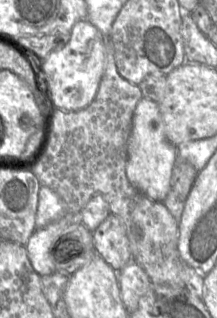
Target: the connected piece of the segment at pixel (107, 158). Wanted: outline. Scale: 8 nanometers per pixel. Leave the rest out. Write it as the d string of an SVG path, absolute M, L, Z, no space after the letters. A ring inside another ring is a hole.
M105 37L105 68L94 100L86 108L77 111L53 109L49 120L48 134L43 150L29 170L46 186L57 193L66 206L66 211L79 214L94 195L104 197L110 212L124 225L129 240L133 261L140 265L154 284L185 287L181 278L181 262L178 243L178 221L163 202L153 201L135 189L126 175L128 142L132 131L132 120L138 102L143 98L138 85L123 78L115 61L114 47Z

